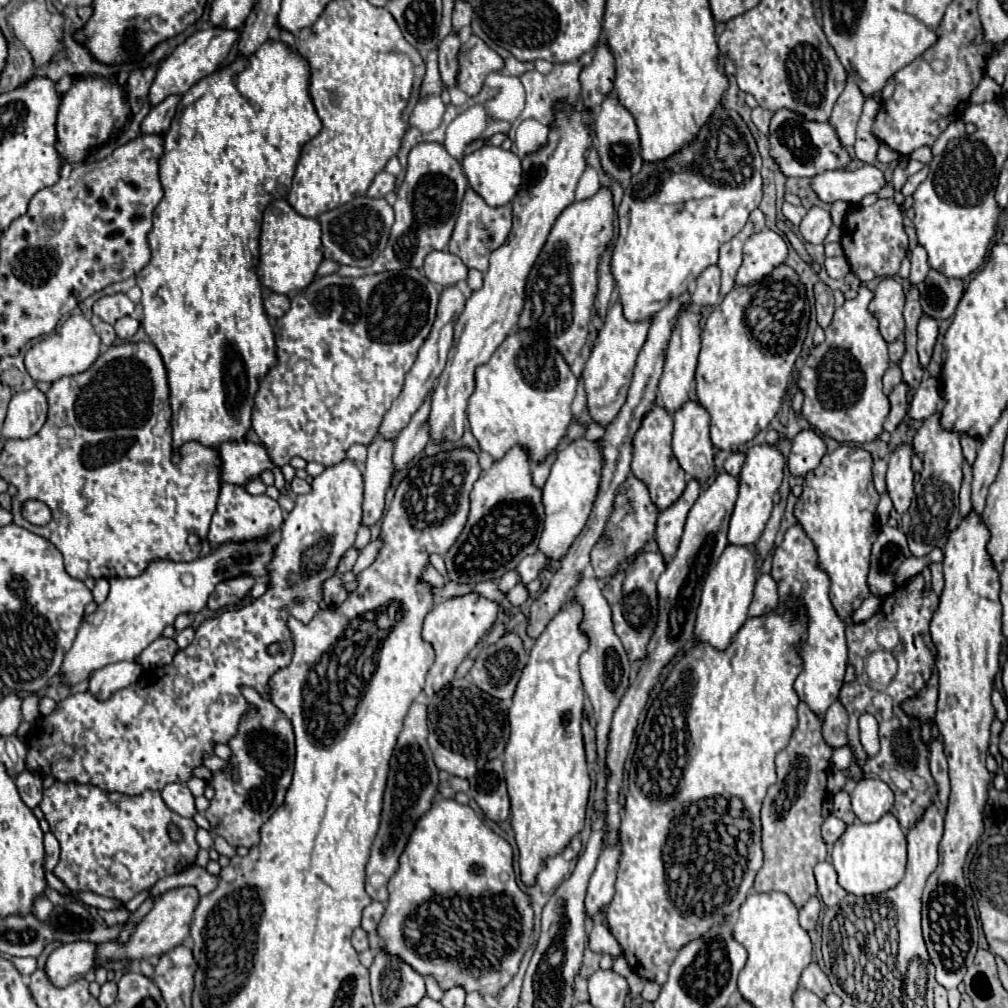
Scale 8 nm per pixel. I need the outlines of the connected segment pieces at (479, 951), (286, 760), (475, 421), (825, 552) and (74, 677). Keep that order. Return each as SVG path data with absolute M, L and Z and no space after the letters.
M437 799L433 803L433 807L425 813L425 819L421 819L421 823L417 823L417 831L413 831L409 845L405 847L401 859L399 859L399 869L397 873L391 877L389 881L389 893L391 899L387 901L387 909L383 913L383 919L379 921L377 933L383 939L383 947L381 951L385 951L391 957L401 959L403 963L407 963L409 967L413 967L419 975L427 977L433 975L433 979L437 981L437 985L441 987L441 991L449 991L451 987L463 987L467 993L481 993L485 997L499 997L501 989L515 977L515 973L519 971L521 959L527 951L527 947L531 945L531 933L533 933L533 907L531 907L531 897L519 889L517 879L515 879L515 871L513 871L513 851L511 845L501 839L499 835L495 835L477 815L471 807L467 805L459 805L453 799Z
M243 687L241 691L255 709L245 715L239 733L229 741L233 751L231 765L239 779L233 781L231 773L225 771L213 775L211 785L215 789L215 797L211 799L205 817L213 831L227 839L233 847L255 847L261 841L261 827L269 821L277 807L281 807L291 785L295 765L295 735L289 719L285 719L285 715L281 715L271 701L261 699L251 687Z
M517 331L501 343L501 347L493 353L489 363L477 367L475 371L475 393L469 397L467 403L467 417L471 423L471 431L481 447L481 451L487 451L495 461L499 461L511 447L519 445L527 451L529 461L541 463L551 455L561 441L561 437L567 433L571 425L571 403L575 399L575 387L577 379L571 373L569 365L557 351L545 343L543 337L533 335L533 331Z
M839 445L821 459L817 469L805 475L803 493L795 503L795 517L815 543L819 567L831 577L831 603L841 619L849 619L863 599L869 597L865 575L869 571L871 545L879 531L879 523L875 519L879 493L873 485L871 465L873 459L867 451L851 445Z
M261 539L261 543L225 543L225 547L217 547L217 551L209 551L205 557L189 561L189 563L175 563L175 561L153 561L141 577L113 577L109 579L111 591L109 597L97 607L95 613L87 615L79 627L73 647L67 651L63 665L61 665L61 683L65 687L73 687L85 679L89 679L95 671L103 669L109 663L117 661L135 661L139 653L157 637L161 637L163 629L175 621L179 613L197 613L207 605L207 597L213 593L219 581L237 577L237 575L253 575L265 577L265 567L273 557L273 545L269 539Z

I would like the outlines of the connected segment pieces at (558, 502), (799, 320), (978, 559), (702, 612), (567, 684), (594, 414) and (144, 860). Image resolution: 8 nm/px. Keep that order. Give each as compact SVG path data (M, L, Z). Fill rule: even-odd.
M575 439L567 449L557 451L557 459L551 465L549 479L543 487L541 503L545 509L545 523L539 539L539 551L551 561L559 561L567 549L571 547L573 539L581 533L585 527L593 501L597 497L597 487L599 487L599 477L601 477L601 441L591 443L587 439Z
M779 265L771 275L757 283L733 287L713 309L705 323L705 331L701 331L701 355L695 371L695 401L711 417L711 443L715 449L729 451L731 445L745 445L773 421L783 403L795 359L801 353L807 323L809 301L805 287L797 273L787 265Z
M973 509L969 515L961 519L955 531L949 533L947 543L943 547L943 571L945 571L945 587L939 597L939 605L931 619L931 639L937 649L935 657L935 671L939 673L939 703L935 725L945 745L945 757L949 761L949 779L951 779L951 795L949 807L945 815L945 833L939 843L939 865L927 879L923 891L923 939L927 943L929 957L937 967L937 983L945 989L957 987L963 981L965 969L975 957L977 951L977 937L979 925L973 911L971 895L965 895L965 877L963 865L969 847L981 837L983 833L983 809L987 803L987 789L991 783L991 773L985 767L985 757L989 751L991 723L995 719L995 709L991 705L991 691L993 679L999 671L999 653L1001 653L1001 581L999 571L995 569L991 555L987 553L987 543L991 535L983 517Z
M727 545L717 567L709 573L709 579L705 581L705 587L703 587L701 605L699 605L697 623L695 623L695 641L697 643L707 643L717 651L725 651L731 645L737 631L747 621L747 609L753 599L753 587L757 581L753 563L755 563L755 559L751 555L751 549Z
M569 599L535 641L529 653L529 661L517 683L513 705L509 709L511 737L503 753L503 763L505 763L507 789L511 797L511 825L519 847L521 879L527 885L535 883L535 877L543 867L545 859L549 855L559 855L565 849L565 845L571 841L571 837L575 837L583 829L585 823L585 809L587 809L591 781L587 773L583 735L581 735L585 691L581 687L581 677L579 677L579 657L589 649L589 637L581 629L581 623L583 623L583 607L575 599Z
M613 303L609 307L609 313L605 317L603 329L597 335L597 341L593 345L593 351L585 363L583 369L583 383L585 383L585 393L587 393L587 409L591 415L593 423L599 423L601 427L607 427L619 413L621 405L625 403L631 379L633 379L633 369L637 355L647 339L651 321L645 323L629 323L623 317L621 305Z
M55 781L43 791L39 807L61 845L61 859L53 873L71 891L91 891L127 903L143 889L153 887L161 877L195 865L199 851L195 841L197 823L171 811L159 791L129 797L103 793L93 785ZM171 823L181 831L181 841L169 837L167 827Z

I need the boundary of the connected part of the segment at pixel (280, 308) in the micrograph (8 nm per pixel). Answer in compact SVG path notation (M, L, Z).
M273 293L269 299L265 299L265 311L269 317L281 317L289 309L289 297Z

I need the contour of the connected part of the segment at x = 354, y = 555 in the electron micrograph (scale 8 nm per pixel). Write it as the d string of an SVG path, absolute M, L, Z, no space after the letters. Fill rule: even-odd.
M349 549L340 559L339 565L337 566L337 573L343 574L351 571L358 558L358 555L359 551L357 549Z

